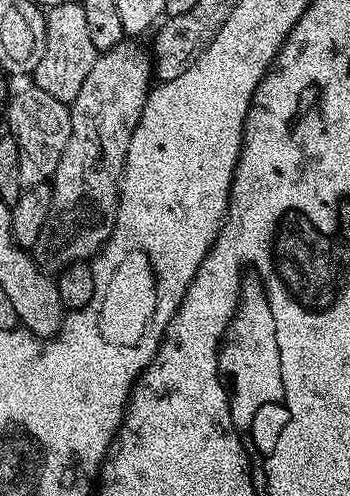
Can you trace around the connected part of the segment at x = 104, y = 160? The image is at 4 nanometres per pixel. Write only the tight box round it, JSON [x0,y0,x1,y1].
[33,42,153,270]

